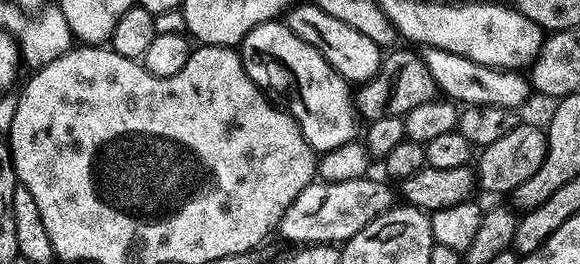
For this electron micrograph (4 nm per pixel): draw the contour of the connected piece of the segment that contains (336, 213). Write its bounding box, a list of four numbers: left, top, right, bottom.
[277,176,395,244]

